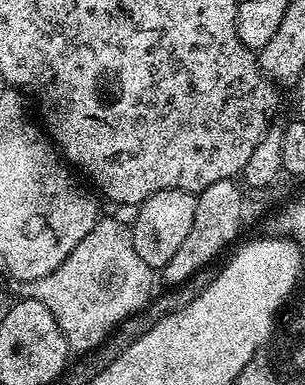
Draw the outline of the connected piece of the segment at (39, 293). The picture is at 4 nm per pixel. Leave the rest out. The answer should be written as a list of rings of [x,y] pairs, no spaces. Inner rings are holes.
[[[103,217],[97,221],[90,235],[75,247],[64,263],[51,275],[37,278],[30,284],[29,291],[37,301],[41,301],[55,315],[56,322],[68,339],[70,350],[86,353],[100,348],[114,329],[131,314],[137,313],[142,306],[149,303],[154,292],[152,291],[153,277],[155,281],[153,270],[147,267],[147,263],[143,262],[139,251],[135,249],[132,228],[117,222],[114,217],[107,217],[107,219]]]

